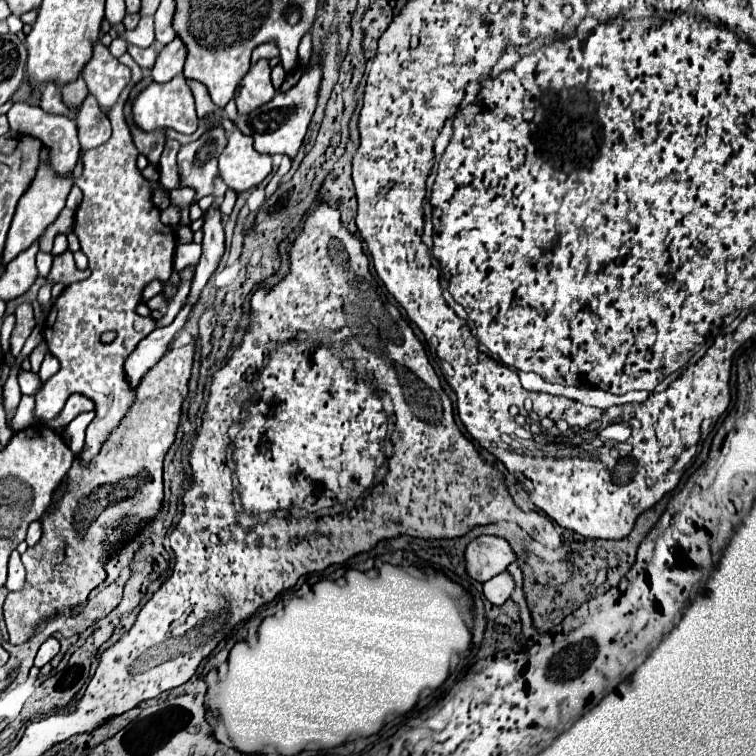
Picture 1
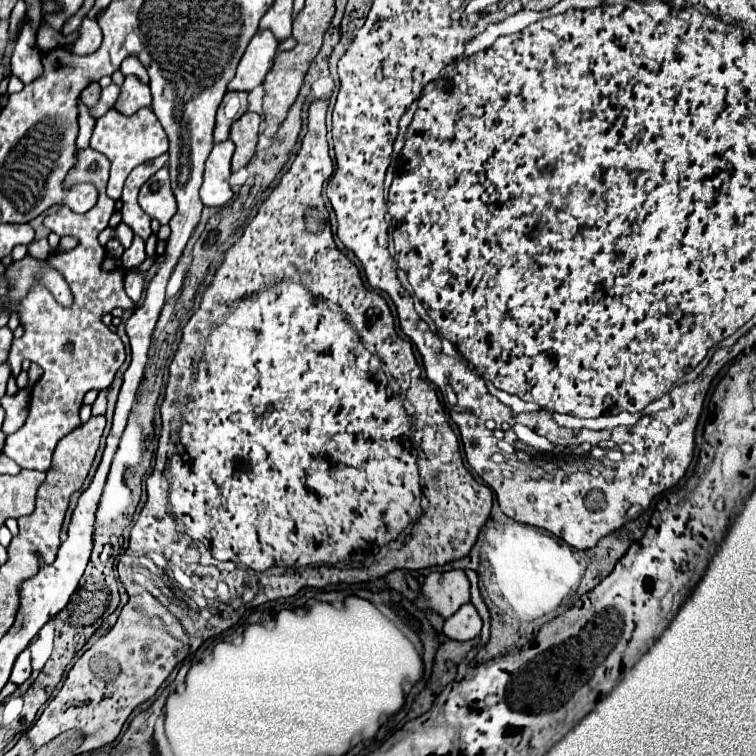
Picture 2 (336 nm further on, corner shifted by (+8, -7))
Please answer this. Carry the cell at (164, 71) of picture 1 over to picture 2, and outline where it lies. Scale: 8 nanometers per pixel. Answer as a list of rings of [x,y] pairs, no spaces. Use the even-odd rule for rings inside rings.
[[[126,76],[124,84],[122,84],[122,92],[120,98],[116,100],[116,110],[120,110],[122,114],[134,114],[144,106],[152,104],[152,94],[148,84],[144,84],[140,78],[136,76]]]

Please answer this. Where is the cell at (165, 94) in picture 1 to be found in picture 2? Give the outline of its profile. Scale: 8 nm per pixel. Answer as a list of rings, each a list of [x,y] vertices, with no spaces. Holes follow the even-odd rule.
[[[150,106],[140,108],[132,116],[124,116],[122,112],[116,112],[116,108],[110,108],[102,118],[98,118],[90,146],[96,148],[98,152],[106,154],[108,160],[112,162],[110,180],[108,180],[108,196],[114,198],[114,200],[118,200],[126,176],[138,164],[142,164],[146,160],[152,160],[152,158],[168,152],[168,136],[164,132],[160,120],[156,120],[156,114],[152,112]]]

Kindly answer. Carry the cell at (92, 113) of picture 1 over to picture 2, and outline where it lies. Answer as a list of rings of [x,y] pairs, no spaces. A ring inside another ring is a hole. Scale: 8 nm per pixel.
[[[94,82],[94,84],[88,84],[88,88],[84,88],[84,92],[82,92],[82,102],[86,104],[86,106],[94,106],[98,100],[100,100],[100,84],[98,82]]]

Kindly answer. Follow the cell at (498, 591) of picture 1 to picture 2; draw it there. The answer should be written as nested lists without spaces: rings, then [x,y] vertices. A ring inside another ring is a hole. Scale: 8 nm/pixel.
[[[468,602],[456,614],[452,614],[444,624],[444,634],[452,640],[472,640],[482,630],[482,618],[478,610]]]

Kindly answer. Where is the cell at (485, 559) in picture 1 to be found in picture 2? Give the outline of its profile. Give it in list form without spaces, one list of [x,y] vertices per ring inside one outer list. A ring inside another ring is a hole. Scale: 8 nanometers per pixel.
[[[464,570],[432,572],[422,586],[422,598],[416,600],[418,608],[432,608],[440,616],[448,618],[462,604],[470,602],[470,582]]]

